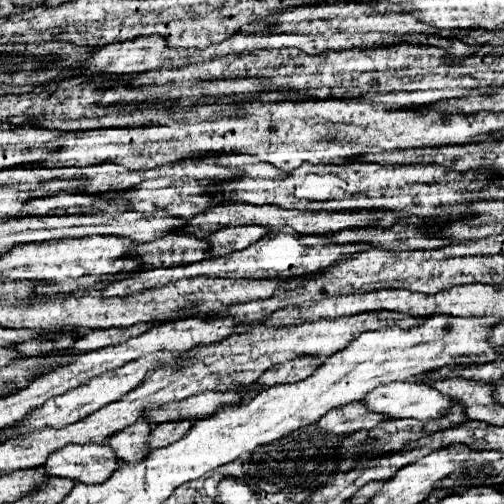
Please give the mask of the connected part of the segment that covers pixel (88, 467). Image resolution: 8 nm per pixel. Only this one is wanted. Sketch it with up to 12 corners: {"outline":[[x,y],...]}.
{"outline":[[71,444],[45,462],[49,476],[101,484],[119,468],[109,444]]}

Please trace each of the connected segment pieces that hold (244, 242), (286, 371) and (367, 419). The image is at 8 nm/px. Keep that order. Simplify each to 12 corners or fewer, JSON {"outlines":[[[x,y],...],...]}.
{"outlines":[[[233,226],[213,232],[211,256],[255,244],[263,226]],[[299,356],[267,370],[261,386],[293,384],[315,372],[323,356]],[[363,402],[327,412],[317,428],[329,434],[373,430],[389,416]]]}

